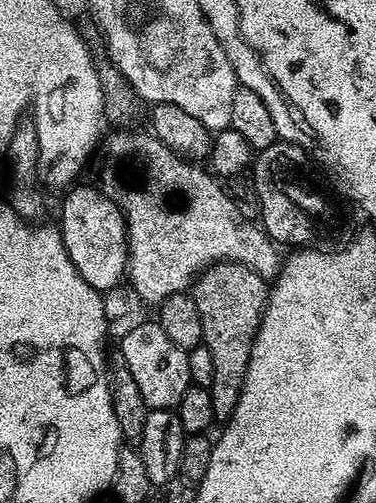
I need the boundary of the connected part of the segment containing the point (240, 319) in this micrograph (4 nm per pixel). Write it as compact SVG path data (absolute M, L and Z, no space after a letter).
M212 264L192 285L196 310L200 310L202 344L212 354L212 406L214 419L226 422L236 410L248 374L254 339L262 321L268 295L267 281L243 264Z

